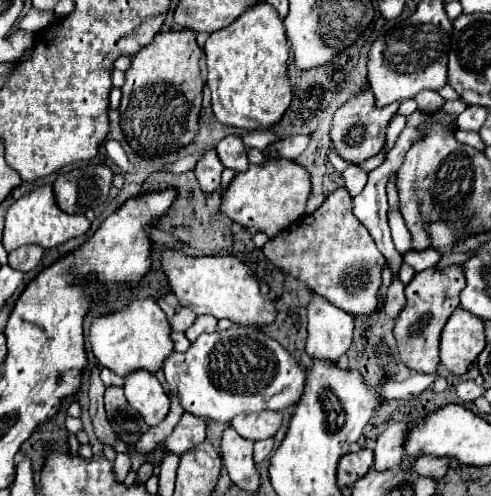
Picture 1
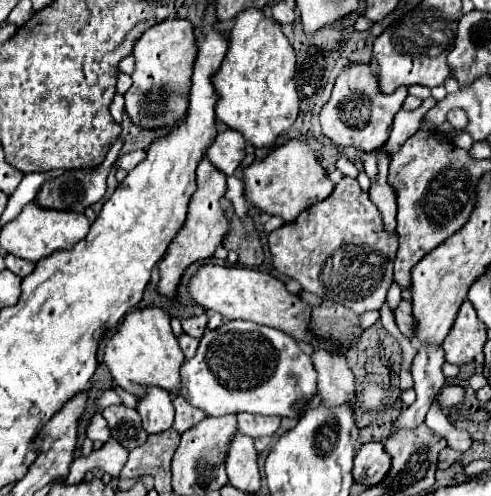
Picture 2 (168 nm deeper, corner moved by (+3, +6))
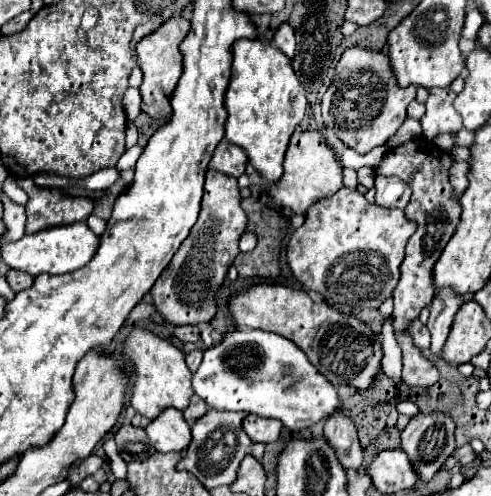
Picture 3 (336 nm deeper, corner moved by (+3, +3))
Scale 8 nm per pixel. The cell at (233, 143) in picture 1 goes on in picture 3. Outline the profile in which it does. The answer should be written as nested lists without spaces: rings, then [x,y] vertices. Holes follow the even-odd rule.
[[[223,140],[215,148],[213,158],[209,162],[209,168],[217,170],[217,172],[223,172],[227,176],[235,176],[235,178],[239,178],[245,172],[245,166],[247,166],[245,150],[235,146],[235,144],[229,144],[227,140]]]

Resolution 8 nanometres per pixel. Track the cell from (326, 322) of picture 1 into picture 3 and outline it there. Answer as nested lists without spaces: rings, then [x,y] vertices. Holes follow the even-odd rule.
[[[341,410],[325,420],[325,440],[335,450],[335,456],[345,470],[361,468],[363,450],[357,438],[357,428]]]

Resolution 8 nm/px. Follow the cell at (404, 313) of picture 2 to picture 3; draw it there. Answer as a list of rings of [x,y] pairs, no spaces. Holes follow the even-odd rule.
[[[415,320],[413,326],[409,326],[409,334],[413,336],[415,344],[417,344],[423,352],[429,350],[429,346],[431,346],[431,334],[429,334],[429,330],[427,330],[419,320]]]

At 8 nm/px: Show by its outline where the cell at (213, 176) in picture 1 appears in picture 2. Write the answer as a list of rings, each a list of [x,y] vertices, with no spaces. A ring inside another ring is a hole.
[[[203,157],[199,161],[199,167],[197,167],[197,191],[193,193],[191,201],[189,201],[189,211],[187,211],[187,219],[181,227],[181,231],[175,235],[175,239],[171,241],[167,253],[165,253],[165,259],[161,261],[159,269],[161,269],[161,279],[159,279],[159,285],[157,289],[167,295],[167,297],[173,297],[175,295],[175,289],[177,289],[177,283],[185,271],[185,267],[189,267],[191,263],[199,261],[199,259],[207,259],[213,255],[213,251],[221,245],[221,239],[225,237],[225,233],[229,231],[229,225],[227,225],[227,219],[225,219],[225,213],[221,211],[219,207],[219,199],[223,197],[225,193],[225,179],[227,175],[221,173],[217,167],[213,167],[211,161],[207,161],[207,157]]]

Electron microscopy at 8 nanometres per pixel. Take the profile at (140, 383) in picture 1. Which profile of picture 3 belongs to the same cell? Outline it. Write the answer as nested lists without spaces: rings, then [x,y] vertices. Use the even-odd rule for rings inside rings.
[[[167,408],[145,430],[157,452],[181,452],[191,442],[191,428],[183,418],[183,412],[171,408]]]

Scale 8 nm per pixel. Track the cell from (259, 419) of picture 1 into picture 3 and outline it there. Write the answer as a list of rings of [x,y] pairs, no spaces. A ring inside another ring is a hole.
[[[249,414],[243,420],[243,428],[247,432],[247,436],[253,442],[261,442],[261,444],[271,444],[279,438],[283,424],[279,420],[269,420],[269,418],[261,418],[255,414]]]

